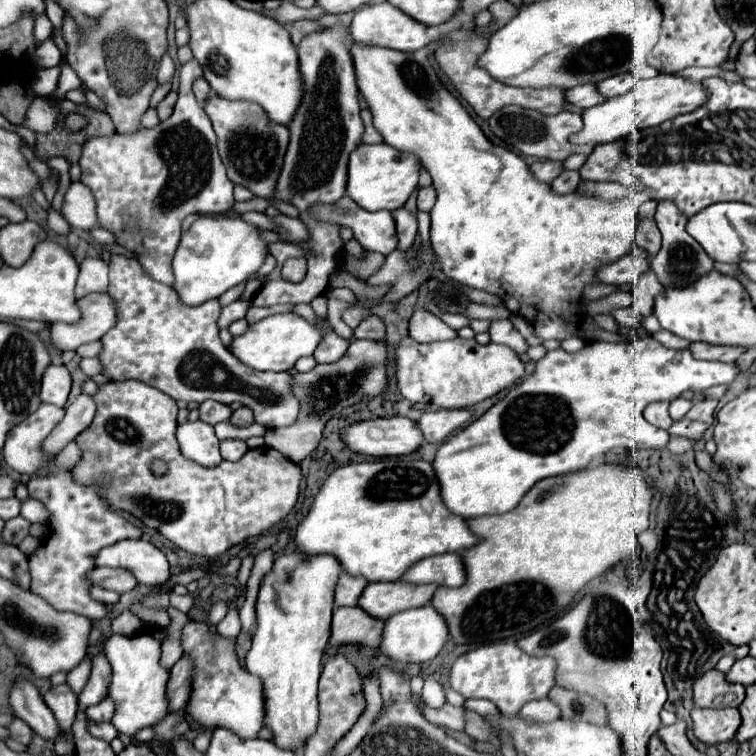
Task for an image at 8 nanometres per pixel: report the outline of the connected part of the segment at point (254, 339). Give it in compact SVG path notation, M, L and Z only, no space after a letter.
M278 313L250 325L244 335L234 337L232 353L256 371L290 371L300 357L312 355L322 339L324 329L320 325L306 321L296 313Z

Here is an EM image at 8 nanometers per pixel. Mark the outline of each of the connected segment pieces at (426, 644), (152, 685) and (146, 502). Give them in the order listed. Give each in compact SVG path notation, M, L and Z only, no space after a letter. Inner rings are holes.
M424 605L396 613L386 621L380 651L402 663L424 663L434 659L446 641L448 641L448 625L444 617L432 605Z
M110 635L102 643L102 651L112 667L112 677L108 685L108 699L114 701L116 711L110 723L126 735L134 735L142 727L152 727L168 713L168 703L164 695L168 671L158 665L160 643L150 635Z
M110 381L98 385L98 391L92 395L92 399L96 403L96 417L92 425L78 435L82 459L70 469L74 481L78 485L100 487L98 495L112 509L132 513L146 527L162 533L178 549L194 555L216 557L230 547L248 541L250 537L264 535L294 509L300 493L302 471L296 463L288 461L276 449L250 449L236 463L222 461L216 469L206 469L180 455L180 447L176 443L178 405L166 393L140 381ZM154 459L164 459L168 463L168 473L164 477L154 477L150 473L150 463Z

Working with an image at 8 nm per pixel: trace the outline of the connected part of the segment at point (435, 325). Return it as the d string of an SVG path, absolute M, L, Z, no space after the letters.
M416 309L410 325L408 325L408 333L412 339L416 339L418 343L430 343L430 341L440 341L440 339L452 339L458 333L454 329L450 329L440 317L436 317L434 313L426 311L426 309Z

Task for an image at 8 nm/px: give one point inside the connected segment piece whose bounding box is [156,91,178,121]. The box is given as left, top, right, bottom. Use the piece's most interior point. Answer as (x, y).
(164, 109)

